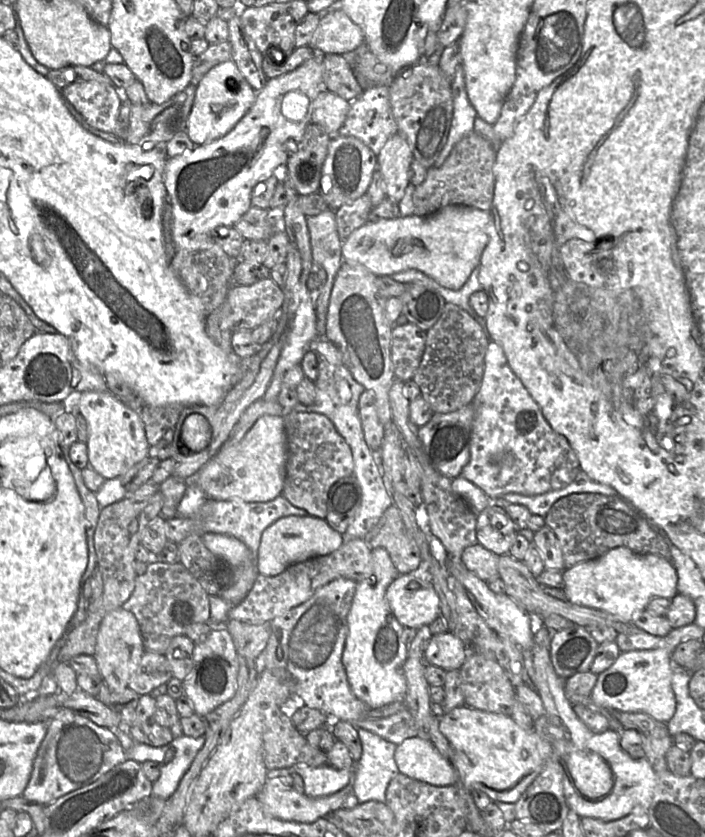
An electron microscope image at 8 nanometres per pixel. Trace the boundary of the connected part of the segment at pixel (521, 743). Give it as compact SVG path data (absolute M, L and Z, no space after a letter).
M466 705L443 714L440 717L440 730L453 748L453 766L457 770L458 780L470 792L476 789L482 790L493 801L516 803L541 772L552 754L550 742L541 738L535 730L524 730L511 716L487 712Z

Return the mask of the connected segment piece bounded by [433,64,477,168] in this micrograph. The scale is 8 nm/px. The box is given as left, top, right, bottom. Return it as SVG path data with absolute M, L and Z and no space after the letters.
M458 64L451 81L453 116L447 142L436 159L433 167L439 168L449 156L453 147L466 135L474 132L474 121L477 113L471 105L466 89L462 64Z

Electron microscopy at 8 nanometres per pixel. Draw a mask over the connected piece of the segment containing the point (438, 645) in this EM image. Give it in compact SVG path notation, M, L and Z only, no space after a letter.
M447 631L431 637L424 652L424 661L446 671L460 670L467 656L465 643L454 633Z

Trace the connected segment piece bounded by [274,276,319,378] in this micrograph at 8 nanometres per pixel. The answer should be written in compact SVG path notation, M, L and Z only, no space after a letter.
M308 277L300 278L299 307L277 361L275 377L283 378L289 369L301 365L304 355L311 350L312 343L319 337L316 311L313 307L311 291L307 287Z

